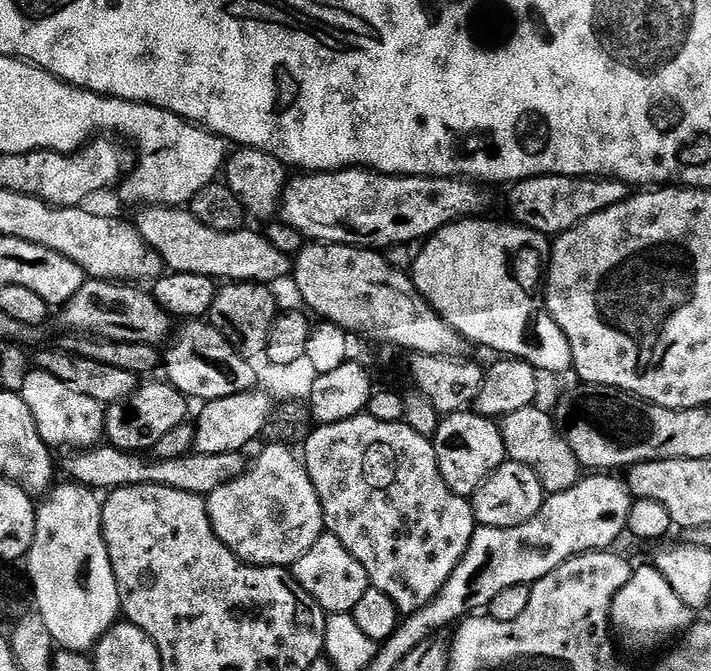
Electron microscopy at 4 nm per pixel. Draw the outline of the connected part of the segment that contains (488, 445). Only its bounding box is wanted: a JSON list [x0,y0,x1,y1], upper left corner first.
[434,410,508,497]

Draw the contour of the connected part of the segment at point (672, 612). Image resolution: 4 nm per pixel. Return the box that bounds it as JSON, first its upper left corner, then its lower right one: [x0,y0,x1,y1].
[610,567,694,648]

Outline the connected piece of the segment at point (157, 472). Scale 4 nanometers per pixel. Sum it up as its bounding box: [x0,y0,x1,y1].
[64,446,246,497]

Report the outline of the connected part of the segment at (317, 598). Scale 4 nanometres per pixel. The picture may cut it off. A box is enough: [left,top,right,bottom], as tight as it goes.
[290,534,370,614]

